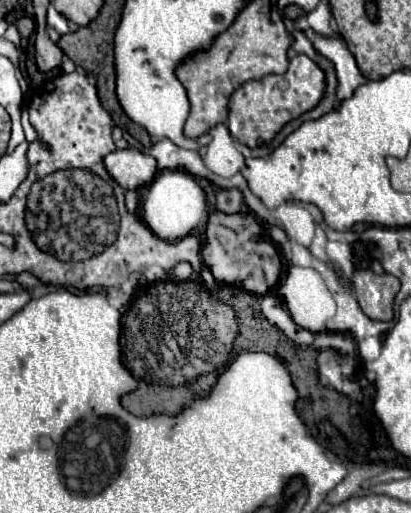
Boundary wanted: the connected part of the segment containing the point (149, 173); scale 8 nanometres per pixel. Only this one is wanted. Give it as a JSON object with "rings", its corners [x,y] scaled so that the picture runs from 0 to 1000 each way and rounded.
{"rings":[[[285,290],[255,306],[255,326],[299,368],[338,368],[372,353],[382,314],[333,290]]]}

